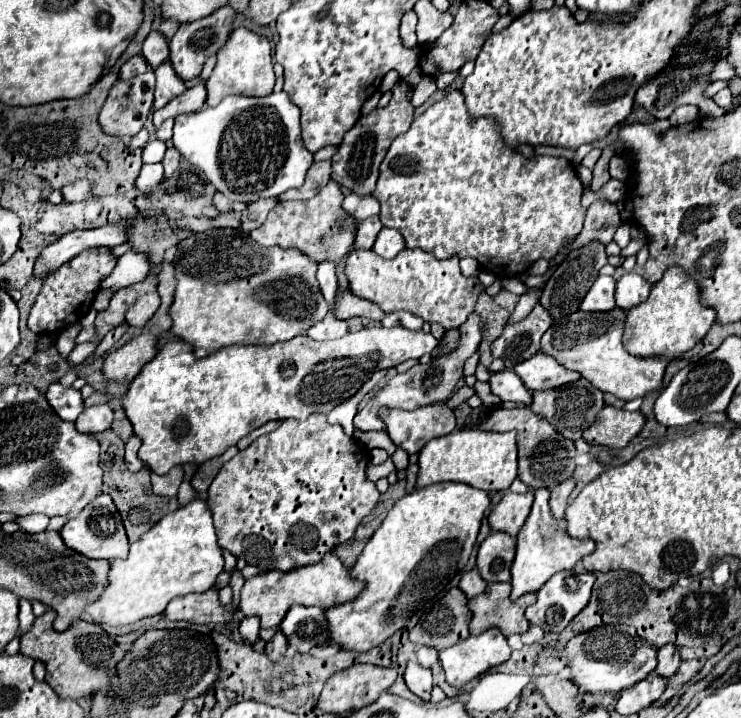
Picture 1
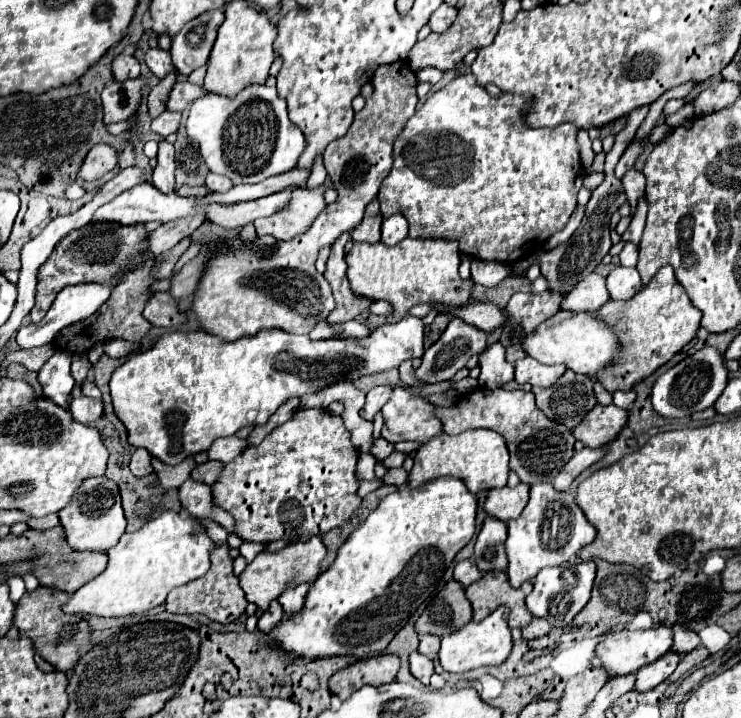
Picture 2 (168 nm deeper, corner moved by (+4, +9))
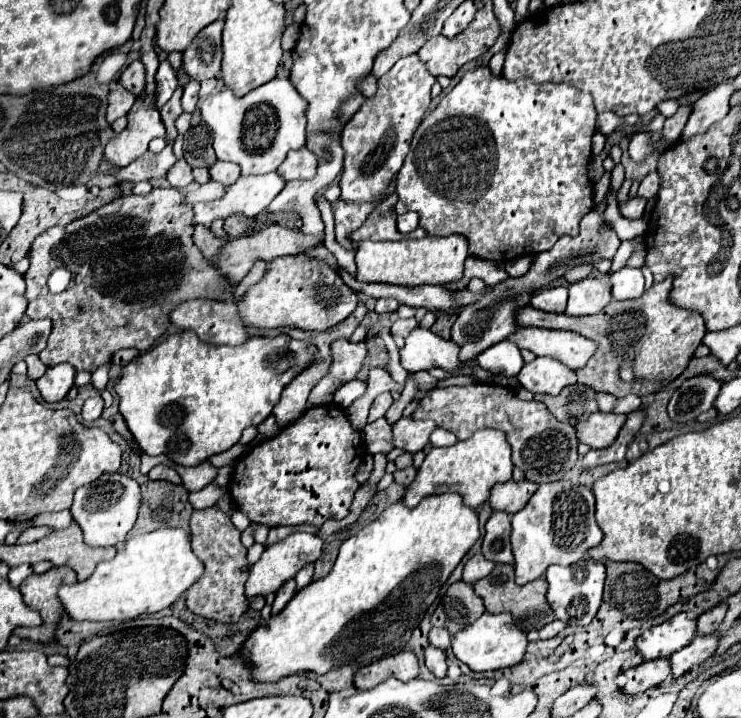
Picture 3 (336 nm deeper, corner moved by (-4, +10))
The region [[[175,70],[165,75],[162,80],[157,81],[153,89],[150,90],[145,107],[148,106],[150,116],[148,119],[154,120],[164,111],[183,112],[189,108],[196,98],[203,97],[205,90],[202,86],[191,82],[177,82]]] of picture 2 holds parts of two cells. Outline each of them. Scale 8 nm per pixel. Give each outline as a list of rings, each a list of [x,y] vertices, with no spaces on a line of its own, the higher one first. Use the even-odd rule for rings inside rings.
[[[175,70],[165,75],[162,80],[157,81],[153,89],[150,90],[145,107],[148,106],[150,116],[148,119],[154,120],[159,117],[161,113],[167,110],[167,102],[169,99],[169,93],[171,93],[174,84],[176,84]]]
[[[176,82],[167,102],[167,111],[183,112],[189,108],[196,98],[203,97],[205,90],[202,86],[192,84],[191,82]]]

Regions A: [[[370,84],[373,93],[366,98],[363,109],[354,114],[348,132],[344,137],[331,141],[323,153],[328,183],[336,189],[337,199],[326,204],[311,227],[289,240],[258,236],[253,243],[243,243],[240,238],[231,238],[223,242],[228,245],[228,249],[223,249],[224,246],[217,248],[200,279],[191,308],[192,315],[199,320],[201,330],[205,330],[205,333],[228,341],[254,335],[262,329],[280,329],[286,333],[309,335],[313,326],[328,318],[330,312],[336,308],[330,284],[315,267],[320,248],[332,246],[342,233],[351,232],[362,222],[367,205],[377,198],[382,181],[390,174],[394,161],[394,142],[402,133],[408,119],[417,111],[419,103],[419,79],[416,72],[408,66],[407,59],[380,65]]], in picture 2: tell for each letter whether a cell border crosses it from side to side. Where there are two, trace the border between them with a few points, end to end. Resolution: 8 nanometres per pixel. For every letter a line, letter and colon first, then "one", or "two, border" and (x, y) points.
A: one

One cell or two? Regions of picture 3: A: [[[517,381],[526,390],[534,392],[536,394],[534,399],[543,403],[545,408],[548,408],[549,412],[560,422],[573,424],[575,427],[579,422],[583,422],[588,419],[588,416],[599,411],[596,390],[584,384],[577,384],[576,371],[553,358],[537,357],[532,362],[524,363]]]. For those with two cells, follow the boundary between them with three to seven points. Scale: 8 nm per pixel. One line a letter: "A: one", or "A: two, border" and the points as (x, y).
A: two, border (576, 383), (566, 385), (555, 394), (535, 393)

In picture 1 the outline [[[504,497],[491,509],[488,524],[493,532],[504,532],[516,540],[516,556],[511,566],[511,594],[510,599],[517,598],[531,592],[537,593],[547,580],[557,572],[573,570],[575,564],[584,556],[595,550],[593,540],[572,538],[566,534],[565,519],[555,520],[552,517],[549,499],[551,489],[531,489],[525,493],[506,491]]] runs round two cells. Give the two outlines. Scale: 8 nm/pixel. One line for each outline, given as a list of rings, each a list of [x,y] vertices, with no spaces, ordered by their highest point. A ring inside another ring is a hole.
[[[540,488],[534,490],[533,494],[532,509],[522,531],[517,536],[516,556],[511,566],[511,594],[509,598],[513,601],[524,594],[537,593],[554,574],[573,570],[579,560],[582,561],[584,556],[592,554],[595,550],[593,540],[568,536],[565,519],[556,521],[552,517],[549,506],[551,489]]]
[[[531,489],[525,493],[506,491],[504,497],[491,509],[488,524],[493,532],[504,532],[517,538],[530,515],[534,494]]]

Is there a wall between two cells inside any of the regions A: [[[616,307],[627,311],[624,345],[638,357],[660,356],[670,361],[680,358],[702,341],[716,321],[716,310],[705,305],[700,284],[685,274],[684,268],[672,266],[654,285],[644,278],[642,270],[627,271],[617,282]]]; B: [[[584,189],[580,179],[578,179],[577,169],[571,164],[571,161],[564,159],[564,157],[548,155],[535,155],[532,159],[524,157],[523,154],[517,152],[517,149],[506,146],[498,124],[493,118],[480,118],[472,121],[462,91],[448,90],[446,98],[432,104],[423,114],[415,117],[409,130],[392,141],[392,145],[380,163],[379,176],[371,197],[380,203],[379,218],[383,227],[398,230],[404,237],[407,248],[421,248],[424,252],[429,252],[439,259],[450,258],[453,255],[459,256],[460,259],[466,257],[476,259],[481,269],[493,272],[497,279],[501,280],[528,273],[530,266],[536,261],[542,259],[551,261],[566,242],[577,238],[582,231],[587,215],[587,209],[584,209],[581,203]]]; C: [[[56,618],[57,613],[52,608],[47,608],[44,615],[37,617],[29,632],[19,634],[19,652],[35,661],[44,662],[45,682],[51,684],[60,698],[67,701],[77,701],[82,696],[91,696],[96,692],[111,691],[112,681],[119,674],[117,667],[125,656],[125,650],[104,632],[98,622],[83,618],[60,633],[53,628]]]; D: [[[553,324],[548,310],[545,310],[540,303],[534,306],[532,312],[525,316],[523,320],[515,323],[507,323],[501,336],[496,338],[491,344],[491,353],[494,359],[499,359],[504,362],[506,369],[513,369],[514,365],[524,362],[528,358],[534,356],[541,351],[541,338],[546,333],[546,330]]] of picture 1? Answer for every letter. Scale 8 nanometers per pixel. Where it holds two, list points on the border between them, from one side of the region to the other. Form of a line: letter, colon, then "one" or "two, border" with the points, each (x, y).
A: two, border (653, 285), (647, 296), (640, 303), (626, 310)
B: one
C: one
D: one

